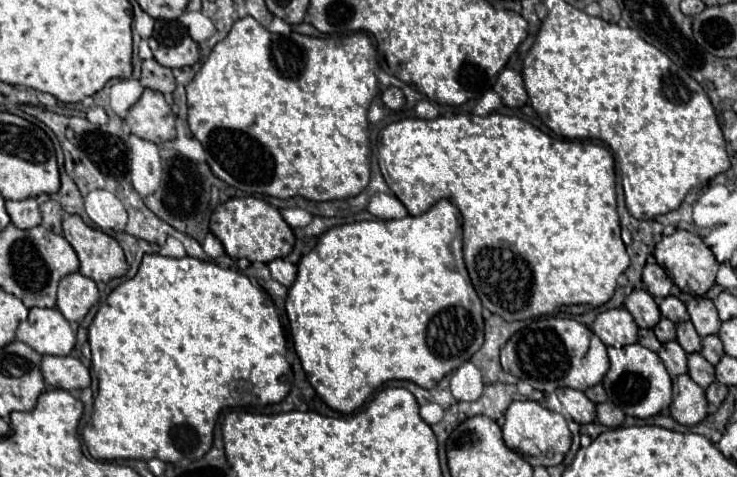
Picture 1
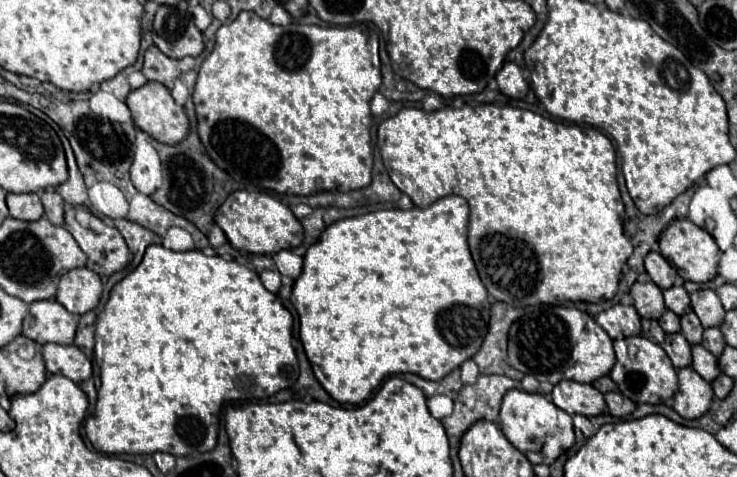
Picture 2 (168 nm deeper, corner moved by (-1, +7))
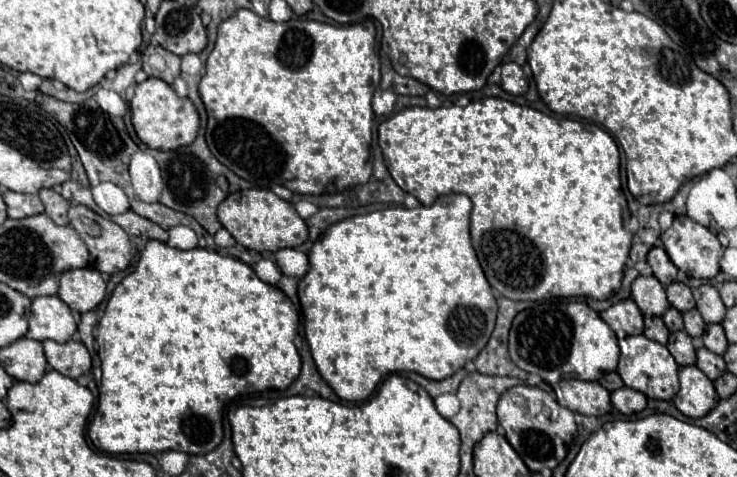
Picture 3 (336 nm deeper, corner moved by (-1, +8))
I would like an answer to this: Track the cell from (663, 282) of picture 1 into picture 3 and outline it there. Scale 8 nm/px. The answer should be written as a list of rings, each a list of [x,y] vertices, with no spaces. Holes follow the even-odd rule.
[[[653,247],[647,255],[647,263],[653,269],[653,275],[667,287],[677,279],[677,267],[671,263],[669,255],[663,247]]]

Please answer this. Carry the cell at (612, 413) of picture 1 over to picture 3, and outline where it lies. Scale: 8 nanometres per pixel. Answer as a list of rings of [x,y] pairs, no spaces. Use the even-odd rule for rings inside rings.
[[[621,387],[621,389],[611,393],[611,403],[623,415],[633,415],[633,413],[639,413],[639,411],[643,411],[647,407],[647,397],[643,397],[643,393],[635,391],[635,389]]]

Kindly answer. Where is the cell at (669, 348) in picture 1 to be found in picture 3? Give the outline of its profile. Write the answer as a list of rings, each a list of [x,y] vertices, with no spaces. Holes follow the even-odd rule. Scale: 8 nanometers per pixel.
[[[677,331],[669,335],[667,349],[671,351],[673,359],[683,367],[683,365],[693,365],[695,363],[695,347],[691,343],[691,337],[685,331]]]

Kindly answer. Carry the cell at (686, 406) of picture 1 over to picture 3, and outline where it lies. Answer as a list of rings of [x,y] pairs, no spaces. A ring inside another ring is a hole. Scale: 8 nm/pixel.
[[[695,365],[681,367],[679,381],[681,381],[681,389],[675,395],[673,403],[683,415],[697,419],[707,415],[715,407],[717,391],[713,387],[713,381]]]

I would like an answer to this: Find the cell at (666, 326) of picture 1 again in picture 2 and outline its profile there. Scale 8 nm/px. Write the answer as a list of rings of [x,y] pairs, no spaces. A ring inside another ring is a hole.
[[[665,310],[665,312],[663,312],[663,316],[659,318],[659,324],[663,326],[663,330],[665,330],[667,334],[673,334],[673,332],[679,332],[679,330],[681,330],[681,326],[679,326],[679,316],[673,314],[671,310]]]

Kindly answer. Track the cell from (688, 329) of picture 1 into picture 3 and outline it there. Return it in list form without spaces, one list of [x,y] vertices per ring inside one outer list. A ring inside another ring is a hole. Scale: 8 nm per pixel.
[[[697,309],[685,311],[683,313],[683,319],[685,319],[685,331],[691,337],[699,337],[705,331],[705,321],[703,321],[703,317],[701,317],[701,313]]]

